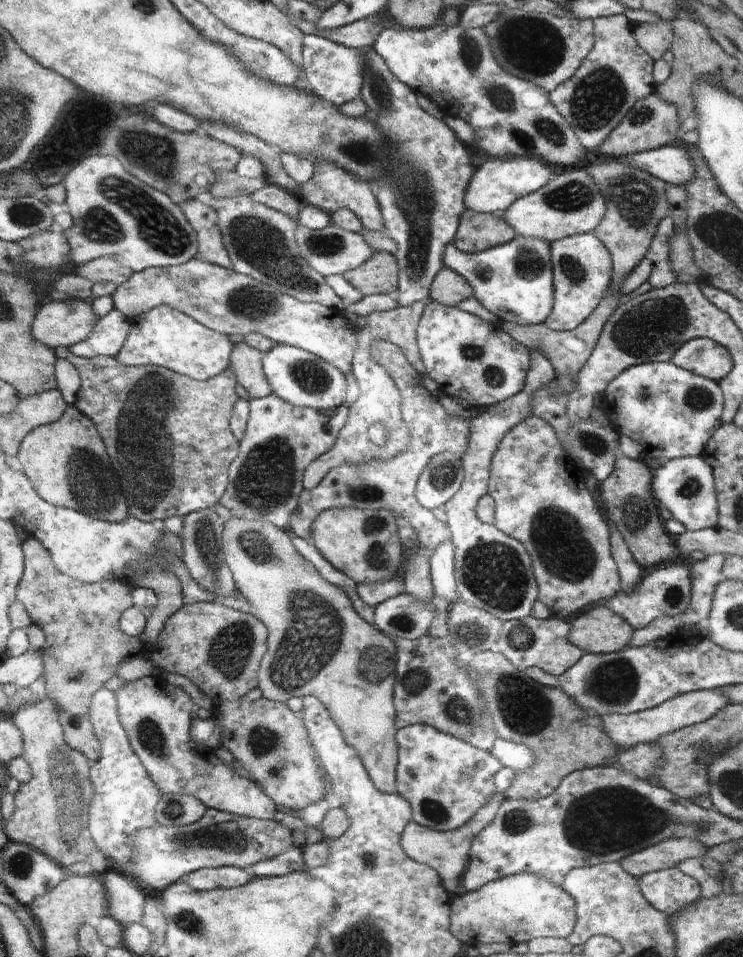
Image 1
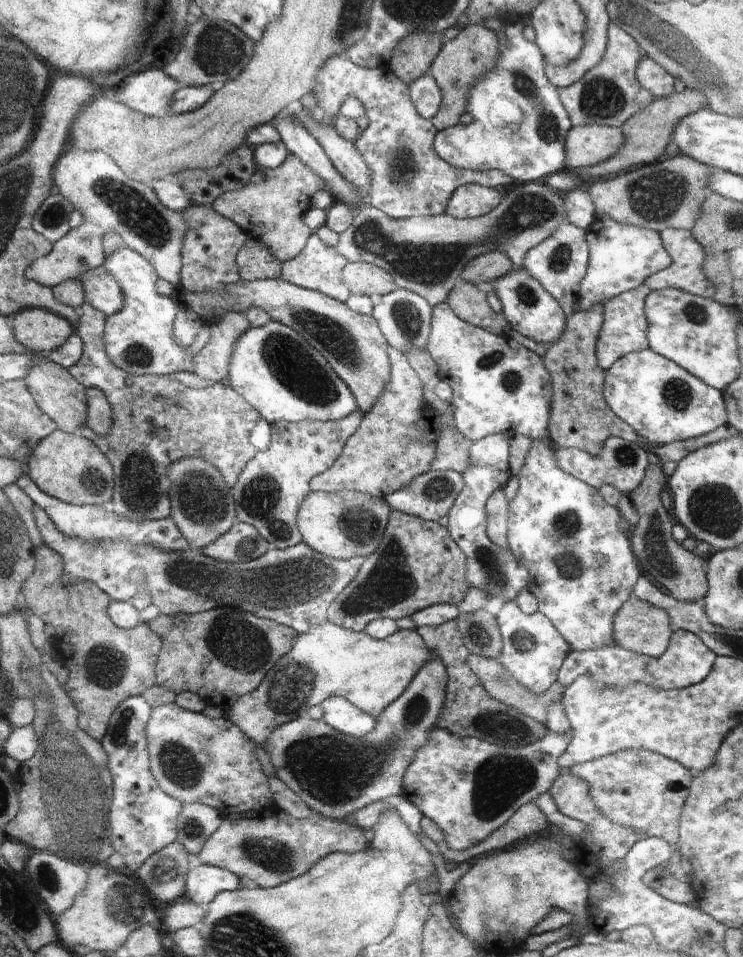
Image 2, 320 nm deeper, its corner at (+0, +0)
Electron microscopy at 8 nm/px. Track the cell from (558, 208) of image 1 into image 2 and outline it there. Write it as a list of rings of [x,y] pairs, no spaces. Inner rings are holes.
[[[545,180],[540,182],[530,181],[523,184],[518,184],[515,182],[513,186],[510,186],[507,189],[504,198],[500,201],[500,204],[498,204],[496,208],[493,208],[490,212],[487,212],[482,216],[471,219],[457,219],[448,216],[446,212],[444,214],[436,216],[426,215],[410,217],[407,219],[393,219],[390,218],[387,214],[384,214],[379,208],[370,207],[366,203],[364,203],[359,206],[360,213],[356,217],[354,217],[352,224],[342,234],[339,234],[339,241],[334,248],[338,251],[338,254],[344,256],[348,263],[367,262],[379,266],[382,270],[385,270],[388,274],[391,274],[391,277],[396,282],[396,286],[398,286],[398,288],[412,291],[414,294],[424,297],[427,300],[428,304],[430,304],[430,306],[434,308],[440,303],[447,302],[448,295],[450,294],[450,291],[455,288],[456,282],[458,280],[462,281],[461,272],[469,263],[469,261],[471,261],[474,257],[480,256],[483,253],[487,253],[490,251],[500,251],[508,255],[508,258],[512,261],[512,264],[514,264],[514,268],[518,268],[518,264],[520,264],[520,262],[524,260],[525,254],[528,252],[528,250],[530,250],[533,246],[536,246],[539,242],[542,242],[545,238],[548,238],[548,236],[553,233],[553,230],[558,225],[566,222],[567,216],[566,210],[564,209],[564,198],[565,192],[554,189],[553,187],[545,183]]]

